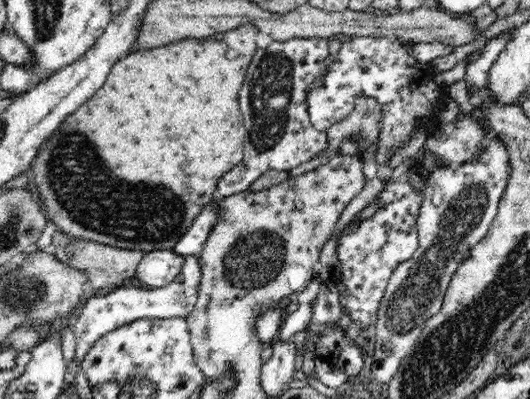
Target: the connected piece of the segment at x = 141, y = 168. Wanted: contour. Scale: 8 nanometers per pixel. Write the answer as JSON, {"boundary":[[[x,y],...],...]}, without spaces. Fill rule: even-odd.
{"boundary":[[[246,22],[242,26],[232,28],[225,33],[218,33],[203,39],[182,39],[175,43],[148,50],[140,49],[118,60],[107,76],[104,86],[99,88],[98,92],[95,92],[94,96],[90,97],[90,100],[87,100],[82,108],[78,108],[76,112],[66,117],[60,128],[41,144],[34,162],[31,163],[32,185],[36,195],[40,195],[45,202],[49,220],[70,238],[86,239],[98,244],[128,250],[140,250],[145,253],[158,249],[172,251],[174,244],[184,236],[184,232],[190,228],[196,216],[216,195],[218,180],[243,159],[245,129],[242,122],[238,92],[240,92],[243,80],[246,78],[247,68],[257,51],[256,36],[258,33],[258,27],[253,22]],[[170,192],[180,200],[170,198],[172,200],[170,204],[166,204],[166,202],[162,204],[160,198],[156,198],[156,196],[170,196]]]}

